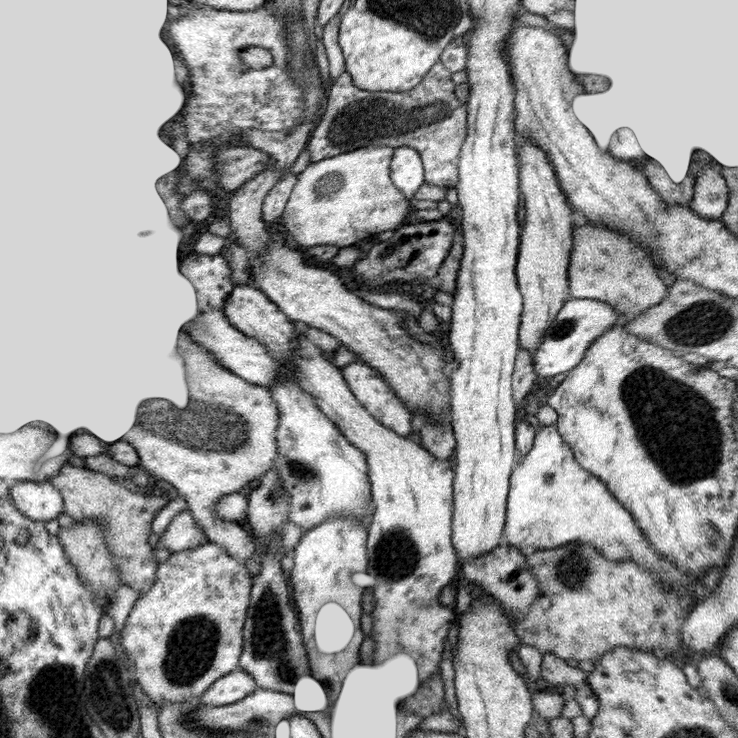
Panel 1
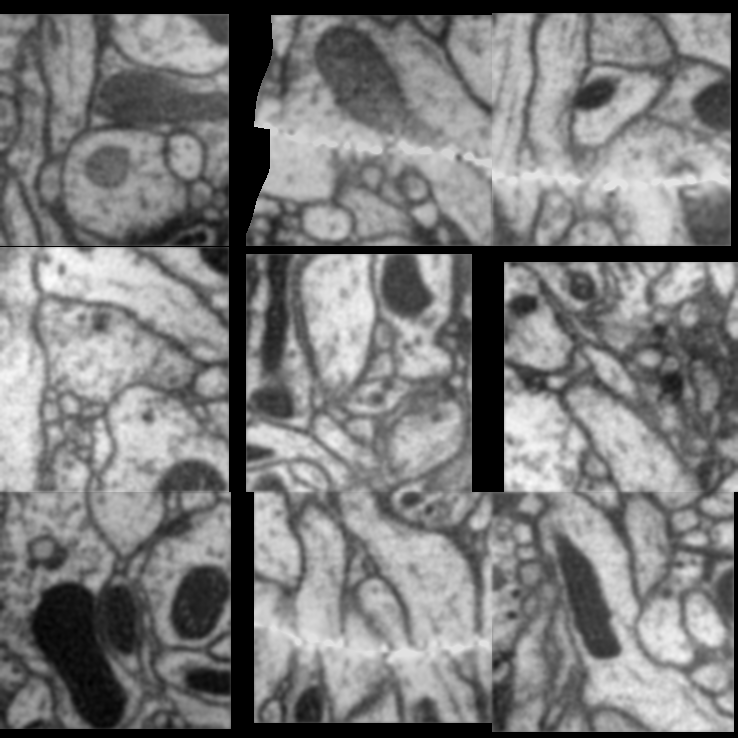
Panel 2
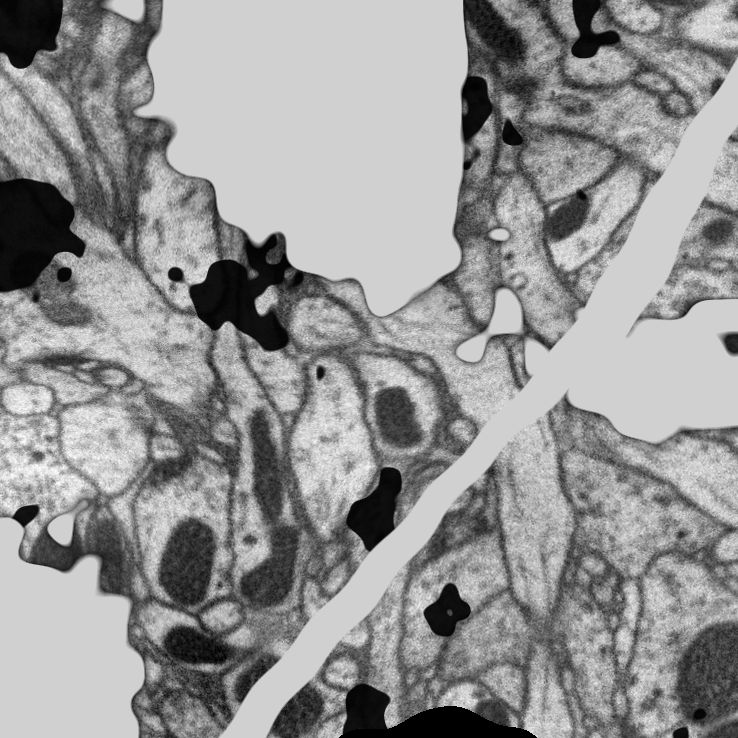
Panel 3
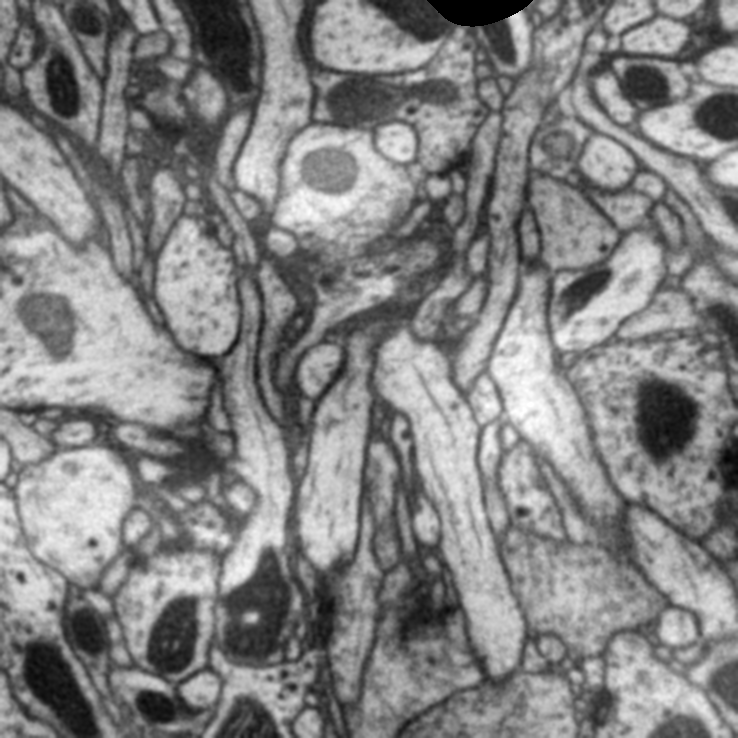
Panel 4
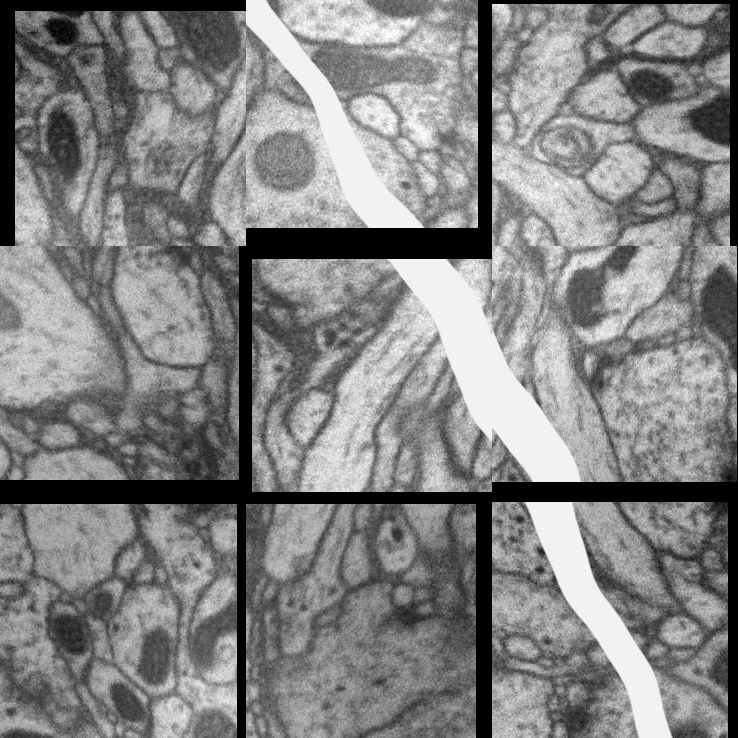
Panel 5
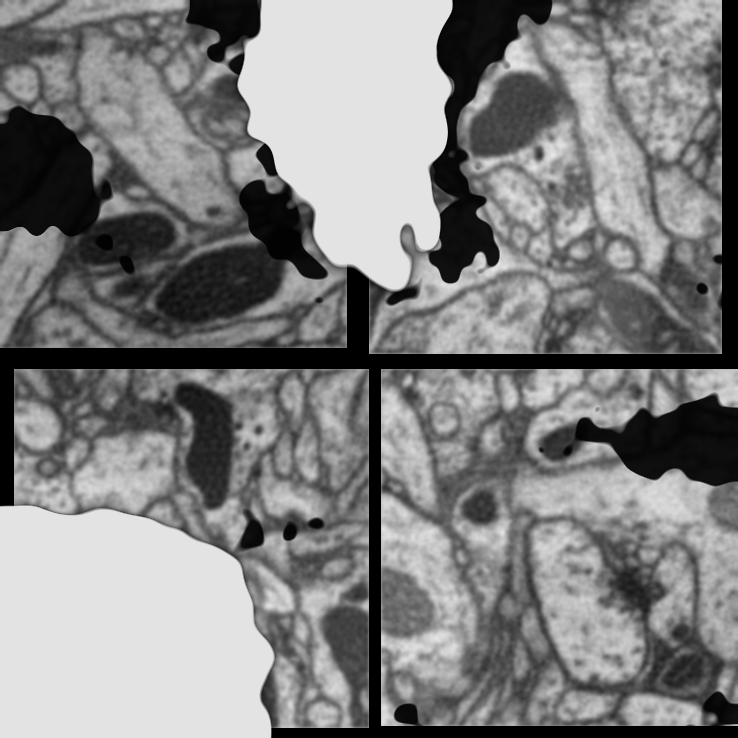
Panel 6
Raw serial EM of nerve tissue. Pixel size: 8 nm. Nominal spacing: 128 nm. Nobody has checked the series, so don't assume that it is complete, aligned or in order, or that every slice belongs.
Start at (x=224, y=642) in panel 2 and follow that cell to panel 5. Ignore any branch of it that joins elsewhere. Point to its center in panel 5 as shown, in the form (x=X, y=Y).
(x=169, y=719)

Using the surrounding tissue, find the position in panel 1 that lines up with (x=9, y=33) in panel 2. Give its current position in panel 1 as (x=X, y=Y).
(x=242, y=83)

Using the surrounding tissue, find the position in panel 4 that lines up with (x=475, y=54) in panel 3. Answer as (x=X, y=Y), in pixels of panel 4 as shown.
(x=512, y=113)

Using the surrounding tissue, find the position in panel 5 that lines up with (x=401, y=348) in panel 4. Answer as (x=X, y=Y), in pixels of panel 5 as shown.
(x=400, y=391)

